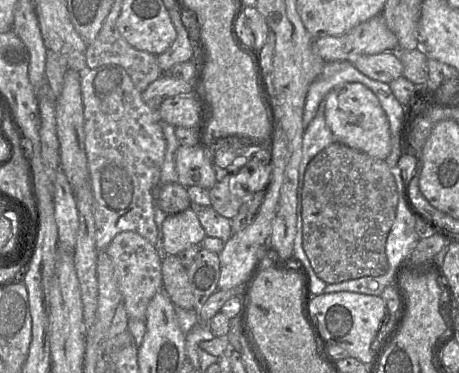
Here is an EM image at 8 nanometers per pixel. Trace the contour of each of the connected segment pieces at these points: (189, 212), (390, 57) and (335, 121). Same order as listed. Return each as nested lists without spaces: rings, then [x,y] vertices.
[[[191,208],[168,215],[162,224],[162,233],[162,254],[172,256],[191,246],[200,246],[206,237],[205,230]]]
[[[397,52],[362,55],[351,62],[365,76],[387,84],[403,75],[403,65]]]
[[[347,83],[331,90],[324,98],[325,121],[337,143],[385,160],[392,149],[389,121],[376,95],[361,83]]]

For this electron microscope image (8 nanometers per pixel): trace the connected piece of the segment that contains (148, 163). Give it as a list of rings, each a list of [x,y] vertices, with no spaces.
[[[105,64],[93,69],[87,68],[84,72],[82,72],[80,86],[84,106],[85,151],[90,173],[90,185],[93,191],[93,214],[97,252],[106,250],[114,237],[125,231],[136,232],[148,240],[152,245],[155,245],[157,243],[158,231],[154,220],[153,188],[155,188],[155,186],[159,183],[161,168],[166,151],[166,140],[160,126],[161,119],[159,117],[158,109],[150,108],[143,101],[142,92],[135,87],[127,72],[116,64]]]

